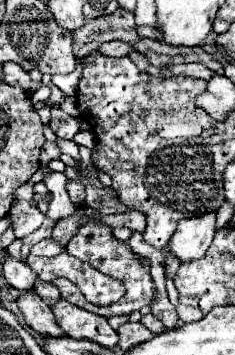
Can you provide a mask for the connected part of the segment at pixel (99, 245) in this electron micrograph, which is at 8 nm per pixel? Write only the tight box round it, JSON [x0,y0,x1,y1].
[52,220,152,318]

